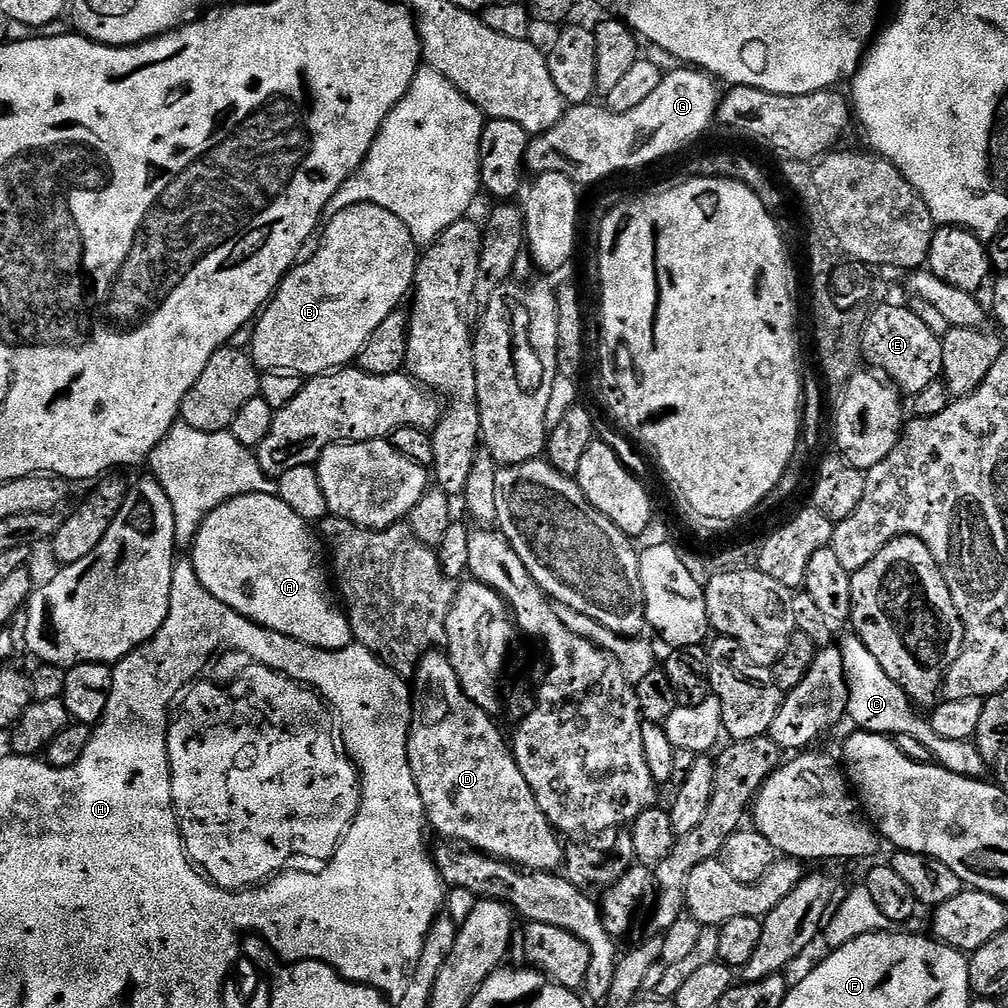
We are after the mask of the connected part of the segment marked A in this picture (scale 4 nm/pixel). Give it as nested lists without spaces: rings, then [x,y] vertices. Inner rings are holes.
[[[270,494],[239,496],[211,509],[205,516],[208,517],[201,522],[196,541],[192,544],[191,571],[198,577],[201,586],[218,598],[218,602],[230,606],[230,610],[242,614],[255,624],[278,630],[278,634],[286,634],[298,642],[306,642],[306,646],[338,652],[353,643],[348,617],[334,599],[330,587],[330,572],[325,557],[323,560],[316,556],[318,536],[313,529],[313,533],[308,529],[311,528],[309,521],[298,518],[298,514],[294,514],[286,502]]]

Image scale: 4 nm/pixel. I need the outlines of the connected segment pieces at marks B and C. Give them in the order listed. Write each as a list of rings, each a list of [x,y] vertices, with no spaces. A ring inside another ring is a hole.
[[[355,204],[340,208],[337,213],[329,224],[327,221],[323,225],[324,237],[316,253],[308,261],[297,263],[284,277],[251,329],[250,355],[261,372],[294,370],[299,376],[311,378],[349,367],[359,357],[370,334],[403,305],[400,303],[404,295],[413,291],[418,245],[413,242],[410,230],[382,206]]]
[[[854,632],[844,634],[838,641],[838,647],[842,654],[843,672],[846,674],[848,686],[847,715],[850,720],[852,718],[857,729],[887,736],[914,736],[926,747],[932,755],[932,760],[941,768],[959,776],[980,778],[985,775],[986,765],[975,743],[972,740],[942,738],[940,734],[935,733],[931,721],[927,717],[922,718],[923,713],[915,708],[900,684],[886,674],[886,670],[879,665],[878,658],[870,653],[860,636]]]

